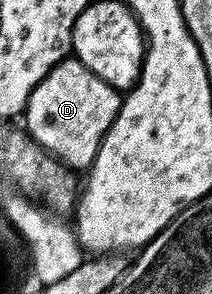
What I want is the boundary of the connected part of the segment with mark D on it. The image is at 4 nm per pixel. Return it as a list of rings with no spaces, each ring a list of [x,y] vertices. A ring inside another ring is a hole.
[[[62,60],[33,90],[25,109],[25,131],[40,148],[67,165],[71,170],[90,168],[97,150],[113,126],[121,103],[120,89],[109,86],[80,60]]]

